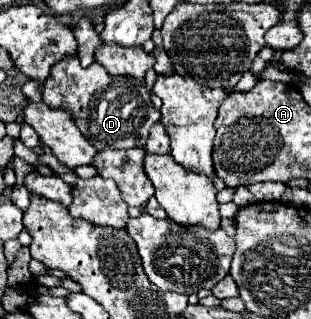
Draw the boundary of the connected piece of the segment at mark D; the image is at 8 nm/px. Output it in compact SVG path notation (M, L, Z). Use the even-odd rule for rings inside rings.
M65 57L51 69L51 77L47 77L43 87L43 101L49 107L65 109L97 151L107 147L145 147L151 127L161 119L161 113L151 103L145 81L135 81L135 77L113 77L99 63L83 69L77 57Z

